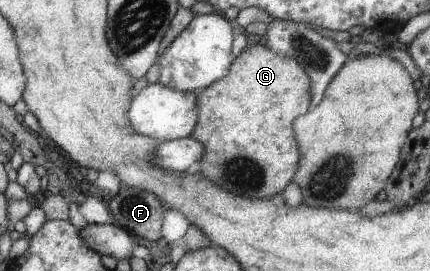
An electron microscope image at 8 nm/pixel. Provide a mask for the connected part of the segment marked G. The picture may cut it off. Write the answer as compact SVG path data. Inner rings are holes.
M261 41L252 47L245 46L231 62L227 75L211 82L198 93L198 121L190 135L204 145L203 157L199 161L201 175L219 183L219 187L231 191L233 195L265 199L279 193L297 171L297 136L291 125L295 117L311 108L310 97L310 76L298 60L272 52Z

